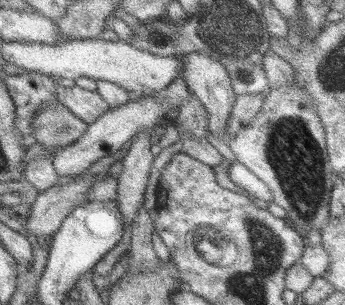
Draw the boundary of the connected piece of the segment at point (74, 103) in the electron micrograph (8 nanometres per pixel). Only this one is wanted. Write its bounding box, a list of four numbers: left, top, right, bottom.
[60,85,110,125]

